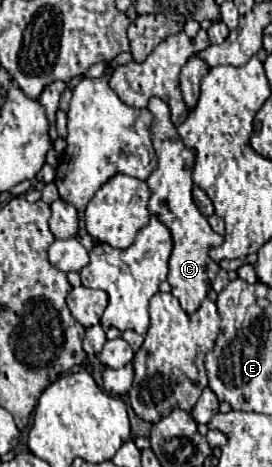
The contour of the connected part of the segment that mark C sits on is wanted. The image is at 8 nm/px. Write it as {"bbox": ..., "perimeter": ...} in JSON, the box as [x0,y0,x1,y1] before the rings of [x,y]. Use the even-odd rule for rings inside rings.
{"bbox":[147,96,223,314],"perimeter":[[[153,96],[149,100],[149,110],[155,116],[153,126],[151,126],[151,140],[153,140],[153,148],[157,154],[157,168],[147,178],[147,186],[151,190],[149,210],[151,214],[157,214],[161,222],[171,230],[173,252],[169,258],[167,282],[171,284],[173,288],[171,292],[181,302],[183,310],[187,314],[193,314],[205,300],[207,292],[211,290],[211,282],[215,280],[219,272],[219,264],[213,262],[213,258],[209,258],[209,248],[221,246],[223,238],[211,230],[207,218],[199,212],[199,208],[195,206],[191,198],[191,190],[193,190],[191,174],[193,174],[193,164],[195,164],[195,150],[187,148],[181,142],[181,136],[177,134],[177,128],[171,122],[169,106],[161,98]]]}

